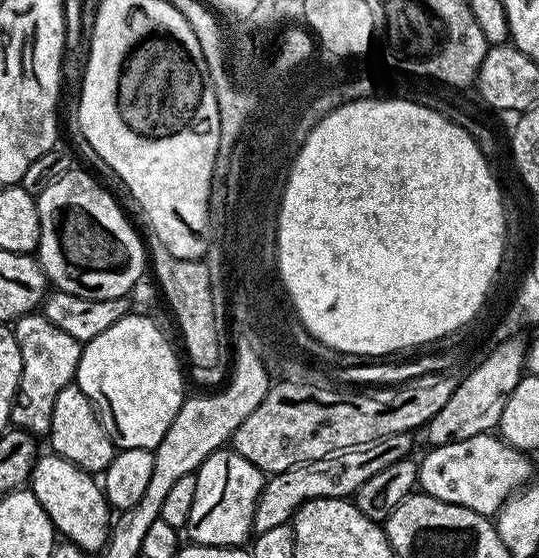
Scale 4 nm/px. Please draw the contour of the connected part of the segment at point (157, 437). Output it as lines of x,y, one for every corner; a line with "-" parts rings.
146,313
125,315
116,325
104,329
100,337
84,344
76,382
98,412
100,425
115,448
153,451
164,441
168,425
180,413
182,367
166,335

